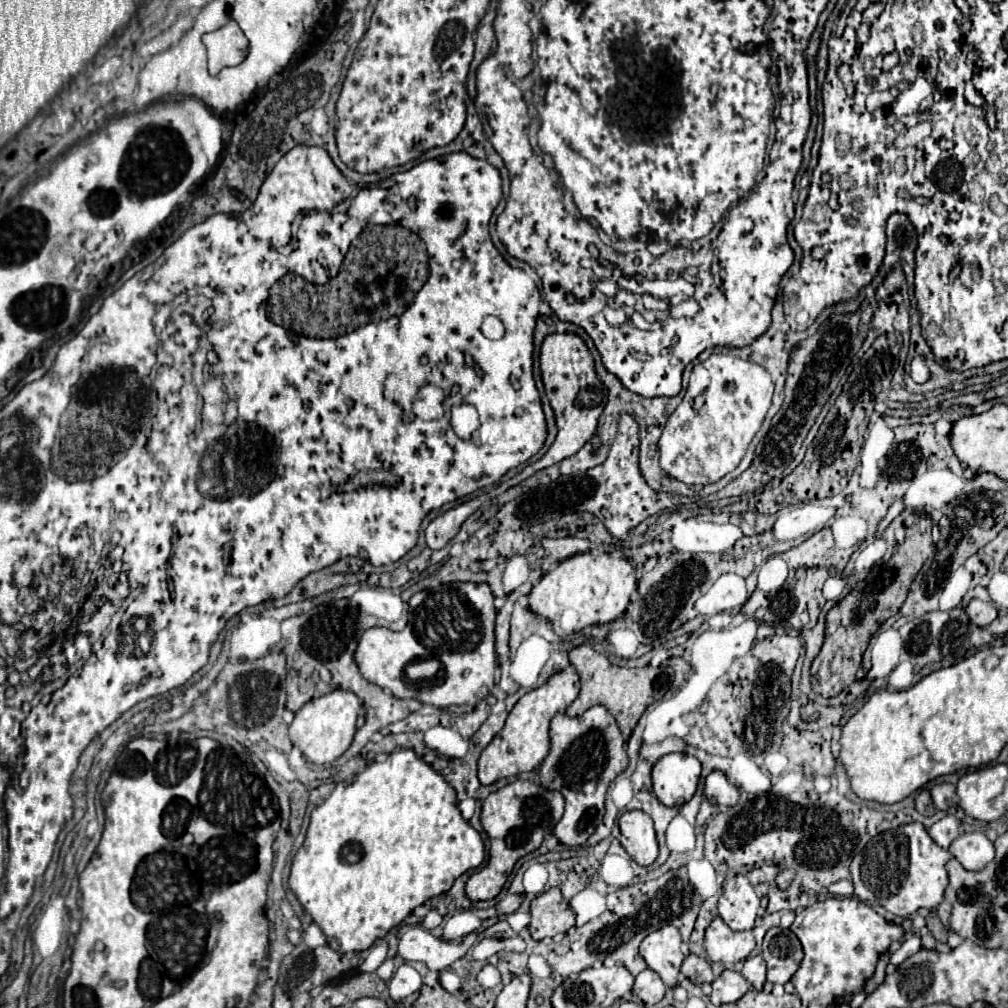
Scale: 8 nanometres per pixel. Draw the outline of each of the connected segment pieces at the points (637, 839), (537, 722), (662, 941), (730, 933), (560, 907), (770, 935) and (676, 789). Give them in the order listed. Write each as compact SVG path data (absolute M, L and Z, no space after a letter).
M639 810L623 812L623 816L619 818L619 828L621 828L621 846L625 848L625 852L639 866L651 866L659 854L651 818Z
M573 666L553 674L541 688L535 688L519 698L515 708L509 712L503 732L491 740L479 758L479 782L493 784L499 778L515 776L521 772L535 770L549 754L549 722L555 714L565 712L567 706L579 696L579 676Z
M663 926L647 936L641 942L639 952L647 966L655 970L669 988L677 986L677 976L681 972L685 954L681 952L681 932L675 926Z
M715 918L711 922L711 928L707 928L705 950L709 960L713 962L731 966L739 960L745 960L753 948L755 948L755 938L751 930L745 932L731 930L721 918Z
M551 888L539 894L531 902L531 924L529 932L533 940L553 938L555 934L563 934L575 926L575 912L569 902L561 896L559 888Z
M771 928L763 938L763 960L767 962L767 980L785 984L799 968L803 958L801 944L791 930Z
M665 754L661 756L653 770L653 792L661 804L673 808L683 806L691 800L697 790L701 774L701 762L691 754Z

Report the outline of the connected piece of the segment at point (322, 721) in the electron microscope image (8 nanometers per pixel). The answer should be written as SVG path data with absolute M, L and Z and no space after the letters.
M333 690L325 696L309 700L299 712L295 712L295 720L289 726L289 738L295 746L301 748L305 758L313 764L329 764L337 760L353 742L353 734L357 730L355 722L361 710L361 702L353 692Z

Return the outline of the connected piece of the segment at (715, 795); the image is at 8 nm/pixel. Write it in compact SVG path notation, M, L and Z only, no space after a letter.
M719 770L711 772L705 778L705 792L703 794L711 804L717 804L717 806L735 806L739 802L737 786L733 786L727 780L727 776Z

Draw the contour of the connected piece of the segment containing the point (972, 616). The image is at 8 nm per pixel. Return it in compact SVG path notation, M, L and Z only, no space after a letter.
M971 600L969 606L965 608L969 620L981 628L989 626L997 618L997 608L993 602L983 602L983 600Z

